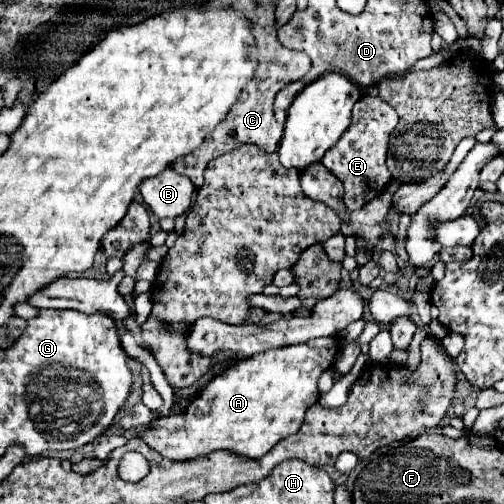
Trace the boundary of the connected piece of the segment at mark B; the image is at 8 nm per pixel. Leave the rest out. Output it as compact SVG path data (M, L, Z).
M167 166L161 174L141 184L141 196L157 218L175 218L183 214L193 200L195 186L189 178Z

